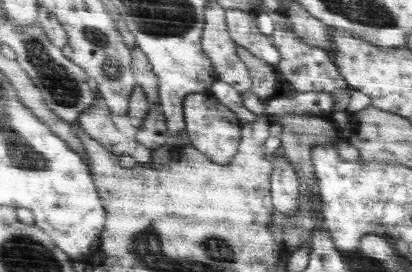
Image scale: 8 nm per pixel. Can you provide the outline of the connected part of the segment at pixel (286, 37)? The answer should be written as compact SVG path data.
M276 24L274 32L269 37L271 38L272 46L280 53L276 68L280 72L280 76L282 76L282 80L292 90L296 90L297 93L310 91L331 93L334 90L345 90L350 93L347 110L351 113L368 109L371 106L369 95L348 85L339 67L333 63L322 47L310 46L295 31L287 31L284 27Z

